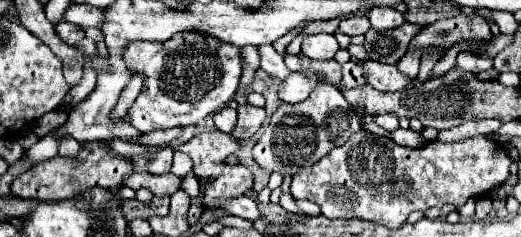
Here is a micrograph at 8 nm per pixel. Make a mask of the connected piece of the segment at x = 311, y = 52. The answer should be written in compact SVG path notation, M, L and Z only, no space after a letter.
M327 33L307 35L301 45L301 53L311 59L331 59L335 57L337 49L339 49L339 43L335 35L327 35Z

